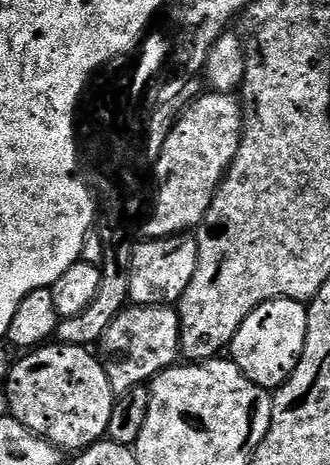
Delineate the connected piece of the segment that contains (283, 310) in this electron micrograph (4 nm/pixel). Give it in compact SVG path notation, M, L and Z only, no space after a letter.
M273 299L271 303L263 303L260 308L262 320L258 323L258 332L254 335L254 348L244 362L244 370L256 385L267 389L285 388L294 375L294 371L303 362L302 354L306 351L306 338L312 332L312 320L305 302L296 299Z

